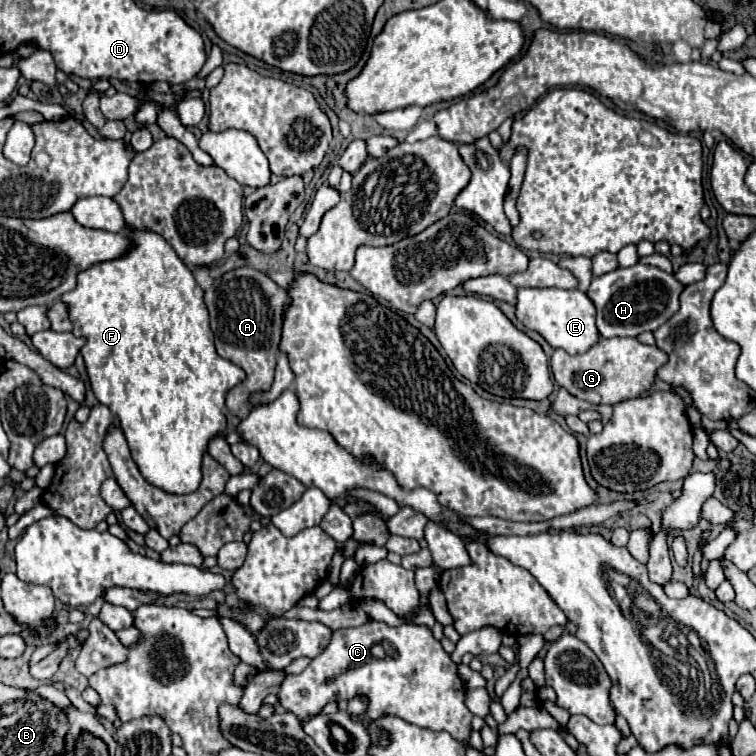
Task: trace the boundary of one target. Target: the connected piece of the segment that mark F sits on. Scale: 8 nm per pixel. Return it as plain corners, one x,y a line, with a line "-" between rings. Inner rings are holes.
128,231
128,235
134,241
134,247
128,251
128,255
122,257
122,259
98,263
98,265
94,265
90,269
82,271
78,275
76,289
70,291
70,293
64,293
62,301
66,301
70,305
70,317
74,321
74,331
72,333
86,337
86,345
82,347
80,353
84,355
84,361
86,361
86,369
88,369
92,391
94,391
96,399
100,403
104,403
120,419
120,429
126,435
132,459
138,465
142,477
146,481
150,481
152,485
160,487
166,493
186,495
186,493
194,493
200,487
200,481
202,481
202,457
208,451
210,439
214,439
216,435
220,435
226,429
226,417
224,417
226,393
232,387
236,387
238,383
242,383
246,379
246,373
238,365
222,359
216,353
216,349
214,349
214,335
210,331
208,311
206,311
206,305
204,305
204,291
194,281
192,271
182,263
182,259
178,259
178,255
174,255
174,249
160,235
156,235
152,231

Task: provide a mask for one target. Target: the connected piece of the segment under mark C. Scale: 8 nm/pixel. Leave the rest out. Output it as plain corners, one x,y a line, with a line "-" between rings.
372,621
360,627
350,629
336,629
332,635
330,645
312,659
312,663
300,673
300,675
288,675
282,683
282,689
278,693
280,703
286,711
294,713
298,719
314,717
322,711
322,707
330,701
342,701
352,699
356,695
368,697
368,717
378,719
382,715
396,715
404,719
406,723
426,727
432,731
448,731
454,739
468,743
470,739
470,721
472,713
464,703
464,683
458,677
456,663
452,663
450,655
444,651
440,641
434,639
432,631
426,625
414,625
404,623
398,627
390,627
380,621

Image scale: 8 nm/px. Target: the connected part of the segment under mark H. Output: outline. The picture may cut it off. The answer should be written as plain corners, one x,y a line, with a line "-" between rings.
636,263
628,269
614,269
606,275
594,277
588,297
598,309
596,325
602,337
638,337
644,331
656,331
678,311
678,297
684,285
666,271

